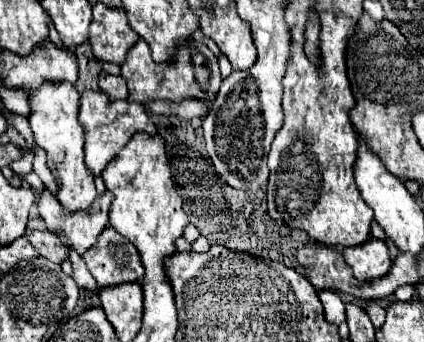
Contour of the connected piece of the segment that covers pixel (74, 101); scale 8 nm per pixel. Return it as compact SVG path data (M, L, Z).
M46 82L38 90L28 92L28 100L32 108L32 116L28 120L34 132L34 142L48 154L48 168L58 184L58 202L68 212L90 208L98 192L94 188L94 178L84 164L84 128L78 122L80 94L72 84Z

